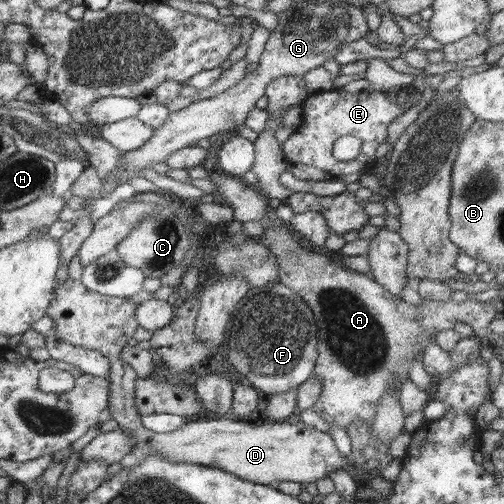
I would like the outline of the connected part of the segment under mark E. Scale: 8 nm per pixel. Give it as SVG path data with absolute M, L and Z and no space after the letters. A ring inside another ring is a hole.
M331 89L309 95L301 104L303 115L300 125L282 144L282 155L290 163L313 166L336 178L340 175L358 174L358 171L365 170L365 165L377 161L375 158L377 147L387 141L387 126L396 120L398 115L404 114L410 107L418 105L422 99L422 93L416 91L409 97L404 104L398 104L398 102L390 102L385 91L350 94L342 90ZM348 135L361 138L360 156L354 162L352 160L341 162L336 160L332 154L334 142L338 138Z

